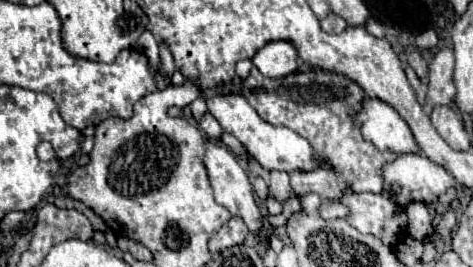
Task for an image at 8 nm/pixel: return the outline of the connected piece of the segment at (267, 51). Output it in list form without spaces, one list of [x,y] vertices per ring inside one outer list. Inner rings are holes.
[[[270,41],[254,55],[252,63],[266,77],[284,77],[296,71],[298,53],[288,41]]]

